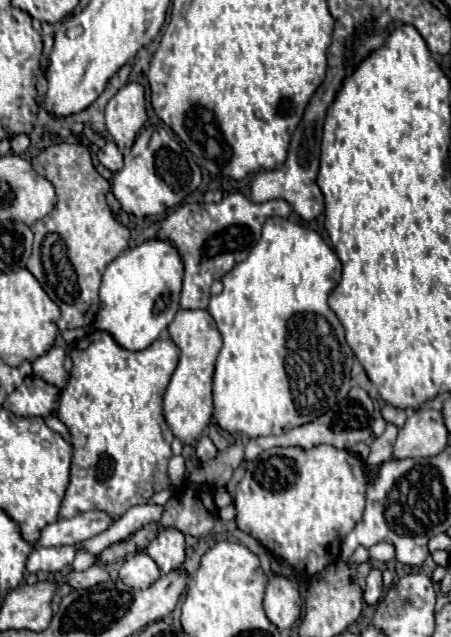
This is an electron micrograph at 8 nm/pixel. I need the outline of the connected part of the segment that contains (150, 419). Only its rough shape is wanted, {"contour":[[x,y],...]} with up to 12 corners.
{"contour":[[72,346],[58,520],[118,520],[170,484],[178,346]]}

